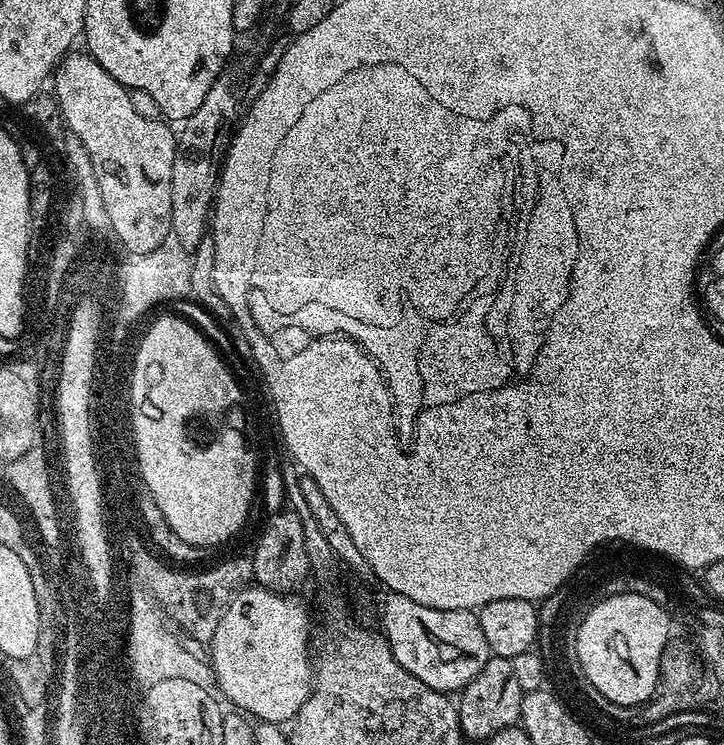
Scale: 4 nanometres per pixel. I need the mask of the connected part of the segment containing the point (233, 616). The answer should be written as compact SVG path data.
M259 586L246 587L225 606L210 641L210 665L215 687L220 687L219 695L228 699L233 709L266 724L287 725L312 692L314 660L310 655L310 633L314 620L308 617L308 608L298 597Z

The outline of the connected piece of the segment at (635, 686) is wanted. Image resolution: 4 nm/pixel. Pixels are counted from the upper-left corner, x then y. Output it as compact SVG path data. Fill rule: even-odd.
M634 593L607 597L589 609L577 630L577 658L586 678L594 684L594 690L598 690L598 693L610 702L628 709L644 705L651 700L655 694L655 684L658 682L659 659L663 654L669 617L670 612L665 605Z

